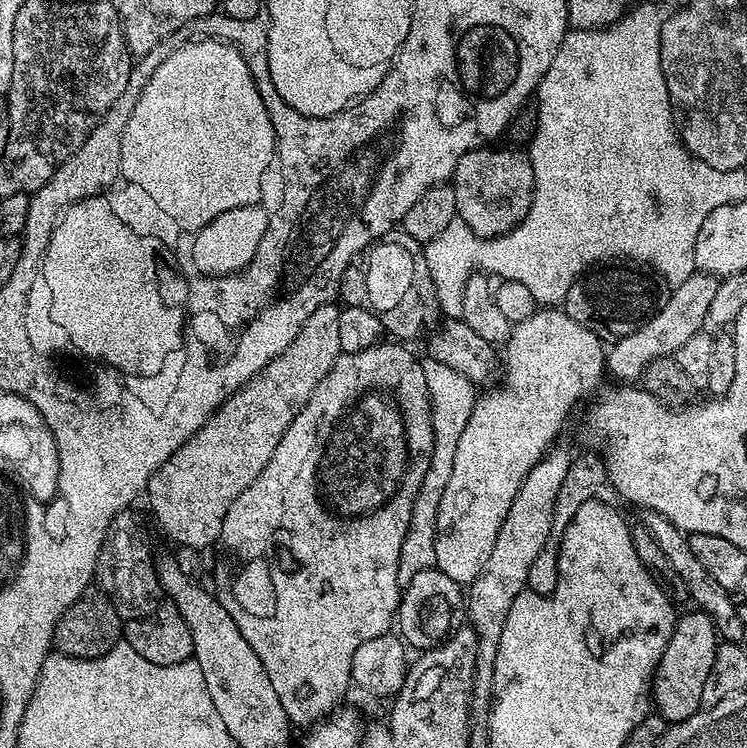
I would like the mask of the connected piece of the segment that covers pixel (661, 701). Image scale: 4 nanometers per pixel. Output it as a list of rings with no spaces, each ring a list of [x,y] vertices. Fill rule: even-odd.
[[[691,610],[679,617],[672,637],[652,675],[652,702],[655,711],[669,725],[682,722],[700,711],[702,686],[714,666],[715,652],[718,645],[718,633],[714,620],[704,611]]]

